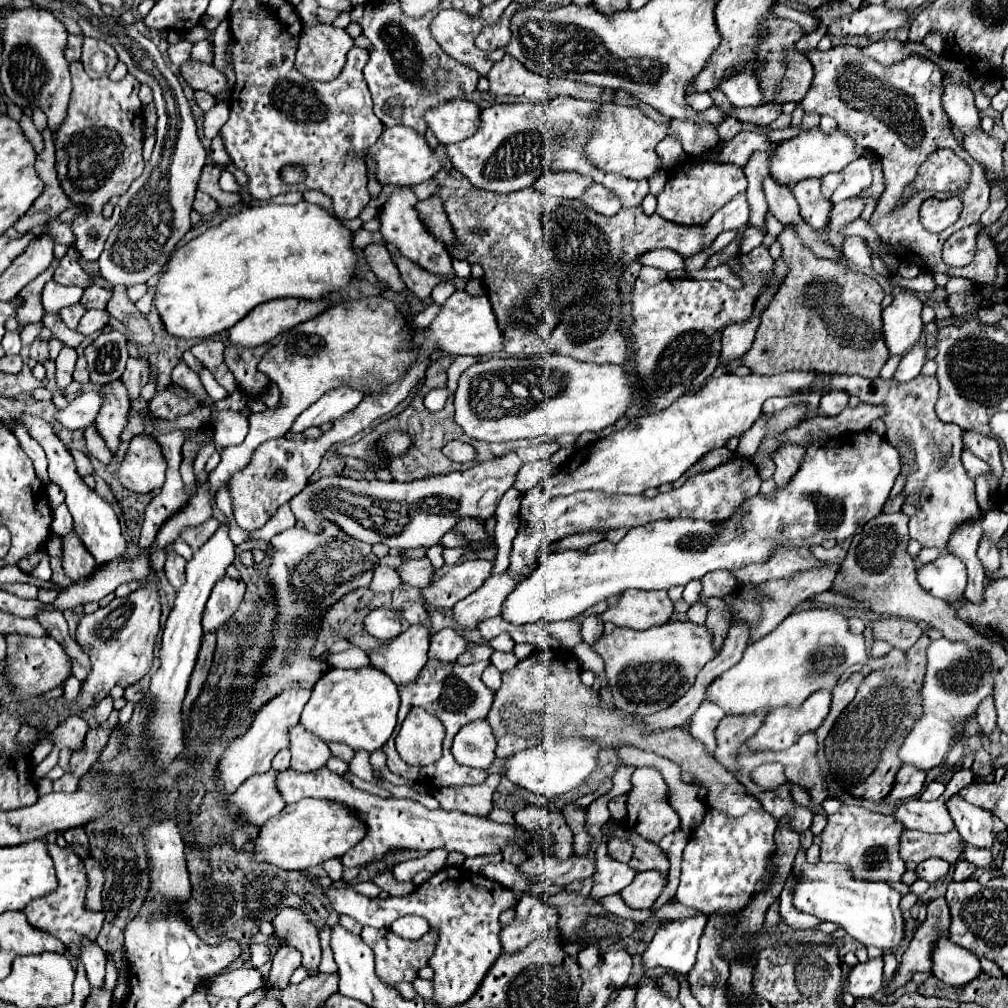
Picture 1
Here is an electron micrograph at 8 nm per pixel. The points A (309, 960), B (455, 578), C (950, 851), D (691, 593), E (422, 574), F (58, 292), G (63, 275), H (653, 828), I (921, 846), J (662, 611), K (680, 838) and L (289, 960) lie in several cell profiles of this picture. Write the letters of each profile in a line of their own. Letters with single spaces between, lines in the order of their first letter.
A
B
C I
D
E
F
G
H
J
K
L

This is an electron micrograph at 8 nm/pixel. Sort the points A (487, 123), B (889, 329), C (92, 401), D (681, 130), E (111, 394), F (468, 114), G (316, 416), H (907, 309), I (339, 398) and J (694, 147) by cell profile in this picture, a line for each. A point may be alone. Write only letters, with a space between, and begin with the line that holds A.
A
B H
C
D J
E
F
G I

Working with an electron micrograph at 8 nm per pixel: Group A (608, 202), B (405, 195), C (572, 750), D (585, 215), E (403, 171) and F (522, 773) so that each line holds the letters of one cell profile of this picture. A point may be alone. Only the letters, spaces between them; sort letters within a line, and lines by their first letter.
A
B
C F
D
E

